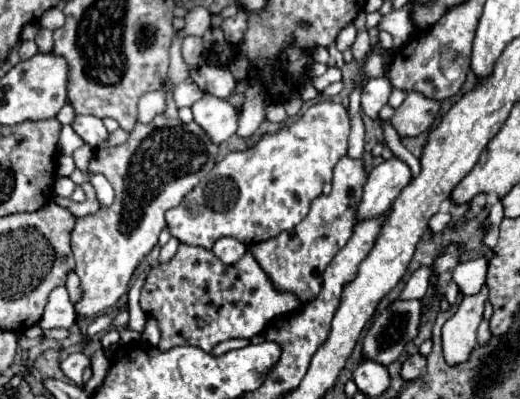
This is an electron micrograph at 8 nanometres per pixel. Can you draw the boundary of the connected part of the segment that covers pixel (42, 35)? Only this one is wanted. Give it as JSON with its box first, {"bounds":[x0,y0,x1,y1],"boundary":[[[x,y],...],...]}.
{"bounds":[35,27,53,53],"boundary":[[[41,27],[39,33],[37,33],[37,37],[35,37],[35,43],[37,43],[39,51],[43,51],[43,53],[51,51],[51,47],[53,47],[53,31]]]}

